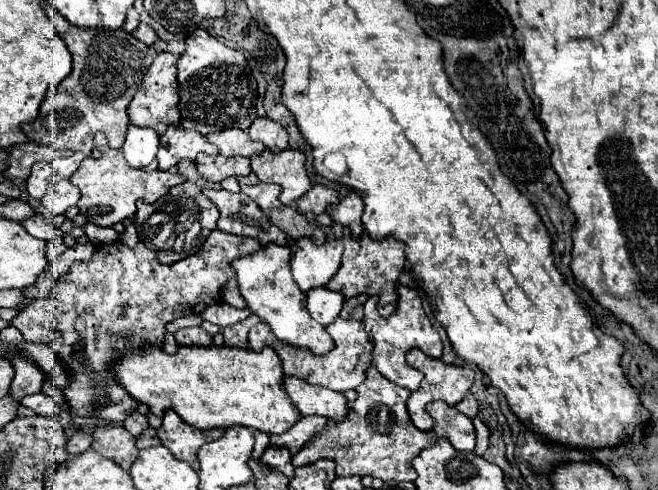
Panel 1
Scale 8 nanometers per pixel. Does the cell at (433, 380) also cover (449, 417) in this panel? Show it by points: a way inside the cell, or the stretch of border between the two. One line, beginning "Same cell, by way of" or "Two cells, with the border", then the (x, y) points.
Two cells, with the border (432, 433), (434, 420), (428, 415), (426, 405), (431, 402), (443, 401), (448, 405), (455, 406)

